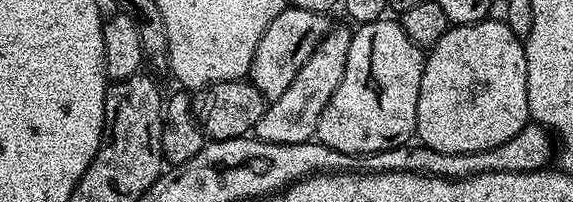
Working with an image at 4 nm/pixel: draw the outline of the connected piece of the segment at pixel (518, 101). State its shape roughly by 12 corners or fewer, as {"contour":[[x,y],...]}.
{"contour":[[500,18],[425,55],[417,134],[439,153],[530,122],[525,44]]}

